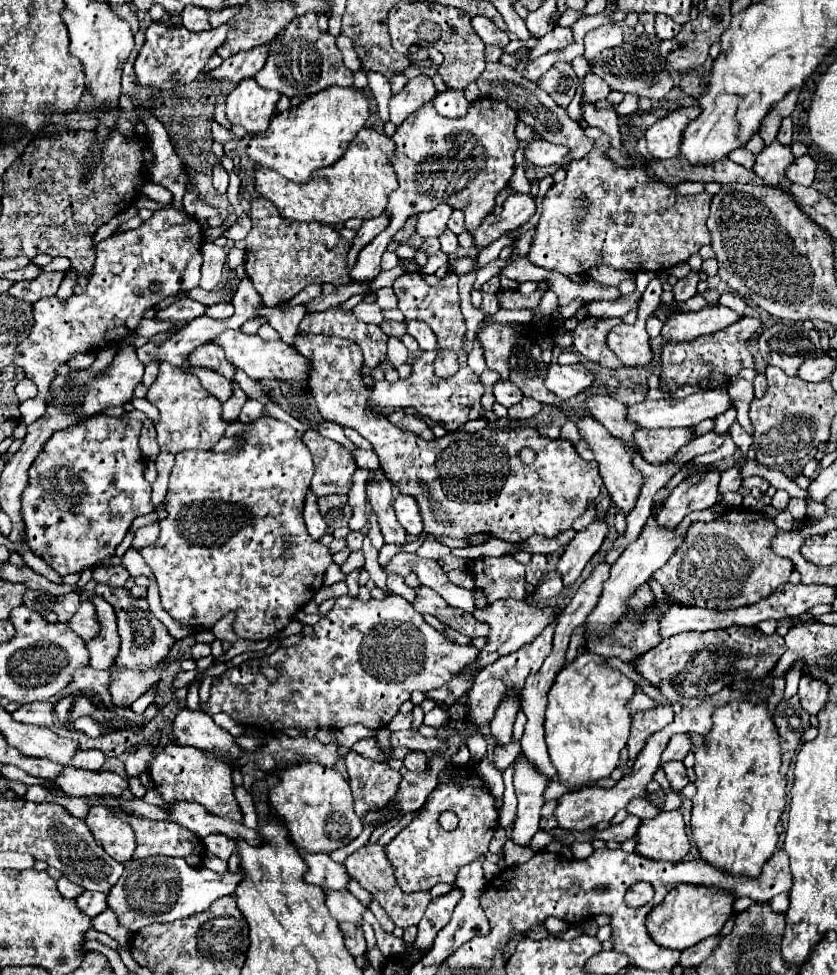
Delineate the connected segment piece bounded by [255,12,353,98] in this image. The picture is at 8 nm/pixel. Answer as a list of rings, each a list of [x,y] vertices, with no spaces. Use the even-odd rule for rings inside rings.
[[[307,12],[291,20],[283,32],[283,40],[275,42],[263,70],[255,76],[261,88],[277,90],[285,96],[311,96],[329,86],[353,86],[353,72],[343,64],[335,38],[329,32],[319,32],[317,14]]]

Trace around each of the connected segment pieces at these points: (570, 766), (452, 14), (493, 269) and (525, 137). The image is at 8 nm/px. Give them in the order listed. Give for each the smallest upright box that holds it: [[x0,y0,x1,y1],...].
[[545,652,635,790],[389,2,485,88],[473,262,507,291],[515,120,534,144]]

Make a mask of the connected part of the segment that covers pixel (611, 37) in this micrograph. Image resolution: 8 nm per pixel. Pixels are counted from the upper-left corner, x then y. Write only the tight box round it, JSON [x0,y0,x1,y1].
[585,24,623,62]

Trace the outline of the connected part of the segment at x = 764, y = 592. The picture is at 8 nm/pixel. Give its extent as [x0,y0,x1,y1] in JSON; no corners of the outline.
[653,508,793,610]

